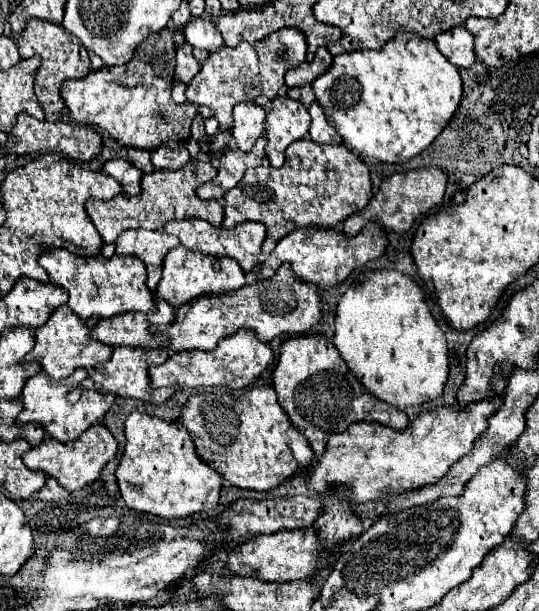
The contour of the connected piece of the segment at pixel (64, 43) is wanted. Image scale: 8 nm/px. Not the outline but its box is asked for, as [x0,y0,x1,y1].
[16,18,90,114]

